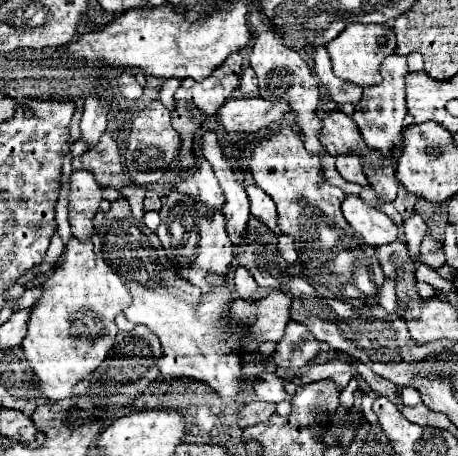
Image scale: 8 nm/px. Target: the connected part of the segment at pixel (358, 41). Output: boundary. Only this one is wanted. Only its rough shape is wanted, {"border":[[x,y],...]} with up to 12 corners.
{"border":[[350,23],[326,45],[336,77],[382,83],[388,25]]}

